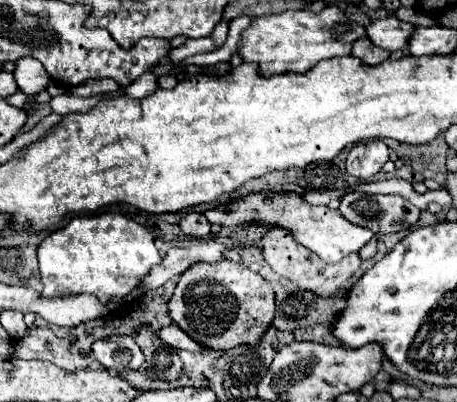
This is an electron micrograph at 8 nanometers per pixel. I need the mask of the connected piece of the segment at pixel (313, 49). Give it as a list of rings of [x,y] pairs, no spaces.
[[[326,6],[318,14],[310,10],[286,10],[282,14],[266,14],[252,20],[252,24],[242,32],[242,46],[238,48],[238,54],[244,62],[256,62],[264,76],[284,72],[304,74],[320,60],[348,56],[350,50],[352,56],[360,58],[368,66],[376,66],[390,58],[388,50],[376,48],[372,40],[362,36],[366,36],[366,28],[352,22],[338,6]]]

